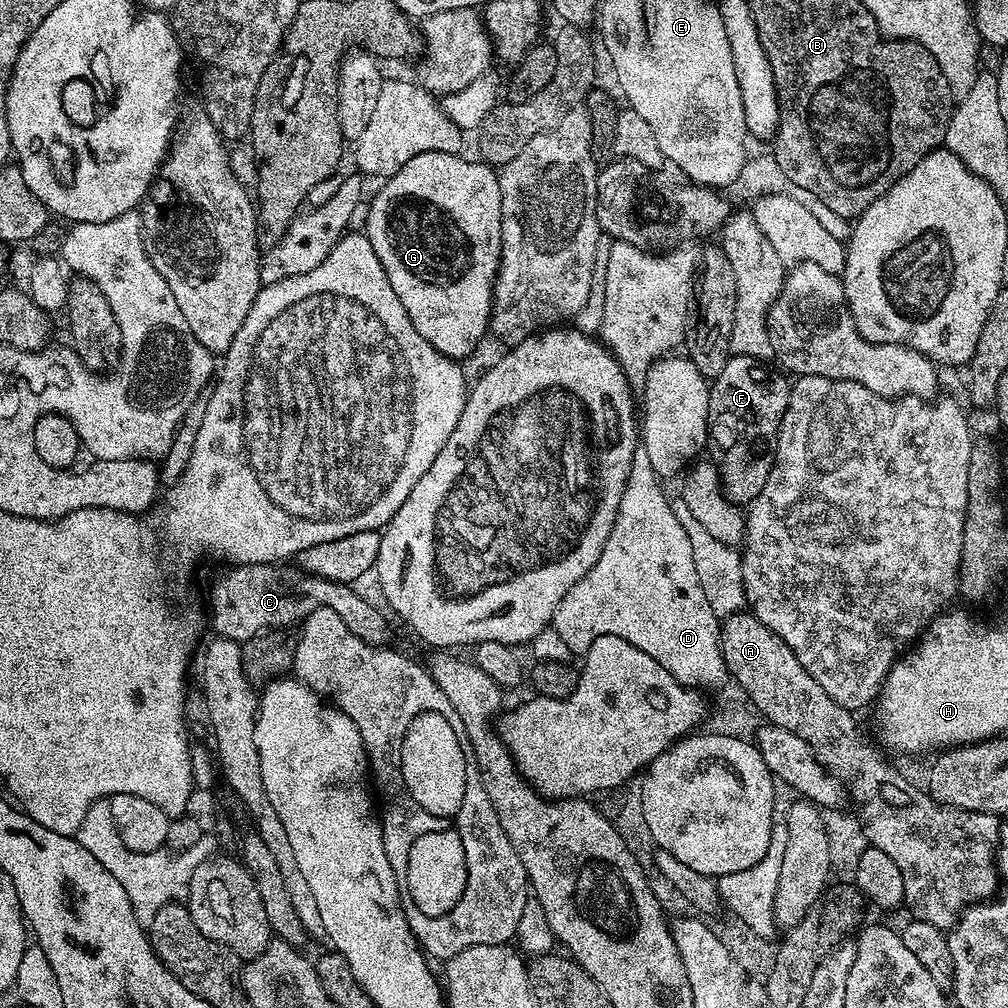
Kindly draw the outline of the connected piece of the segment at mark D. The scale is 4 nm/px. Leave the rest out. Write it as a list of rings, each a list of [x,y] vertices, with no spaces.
[[[642,446],[637,447],[634,458],[630,462],[630,474],[626,478],[626,486],[622,490],[622,502],[618,506],[618,514],[614,518],[610,538],[606,538],[606,546],[602,550],[598,562],[594,562],[594,566],[590,566],[586,575],[578,582],[574,582],[574,586],[570,586],[570,590],[566,590],[566,598],[562,598],[562,602],[558,602],[558,610],[554,610],[552,615],[551,627],[556,628],[558,635],[574,654],[587,652],[594,638],[617,636],[634,646],[638,646],[638,650],[650,654],[650,658],[654,658],[654,662],[658,662],[658,666],[665,668],[684,687],[697,690],[705,690],[704,688],[716,690],[729,679],[728,667],[720,649],[721,621],[718,618],[745,611],[748,602],[744,589],[744,579],[742,578],[742,566],[740,565],[741,553],[733,545],[718,542],[718,538],[714,538],[714,534],[710,534],[710,530],[706,530],[706,526],[702,526],[702,522],[698,522],[698,518],[694,518],[693,512],[687,508],[684,499],[676,498],[676,501],[671,504],[664,497],[664,488],[660,484],[663,484],[661,477],[656,475],[654,466],[650,466],[650,457],[646,455],[646,450]]]

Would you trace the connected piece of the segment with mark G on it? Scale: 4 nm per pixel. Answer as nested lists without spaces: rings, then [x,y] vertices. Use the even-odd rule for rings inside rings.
[[[427,152],[418,154],[402,166],[394,175],[387,177],[384,184],[376,192],[372,205],[368,208],[368,229],[366,235],[370,246],[374,246],[374,254],[378,254],[378,262],[382,262],[382,270],[386,270],[390,286],[398,294],[398,302],[406,310],[410,322],[414,322],[414,330],[434,346],[442,355],[457,362],[463,361],[463,356],[468,356],[480,344],[480,339],[490,332],[492,322],[492,288],[496,284],[496,273],[500,270],[500,251],[502,250],[502,198],[500,197],[499,175],[487,163],[479,159],[467,160],[464,154],[454,152]]]

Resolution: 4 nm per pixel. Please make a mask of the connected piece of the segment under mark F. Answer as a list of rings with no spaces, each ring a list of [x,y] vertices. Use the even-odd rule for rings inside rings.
[[[729,355],[726,366],[722,366],[722,374],[718,374],[710,384],[708,389],[708,443],[706,445],[707,455],[710,457],[716,469],[720,472],[720,485],[724,487],[724,492],[729,500],[733,500],[736,504],[747,506],[752,503],[754,498],[758,498],[758,494],[762,494],[762,486],[766,486],[766,478],[770,478],[770,470],[772,463],[776,457],[776,439],[778,438],[778,430],[782,418],[786,414],[786,406],[788,405],[788,393],[790,391],[790,380],[783,371],[775,372],[771,363],[755,360],[753,356],[737,356]]]

